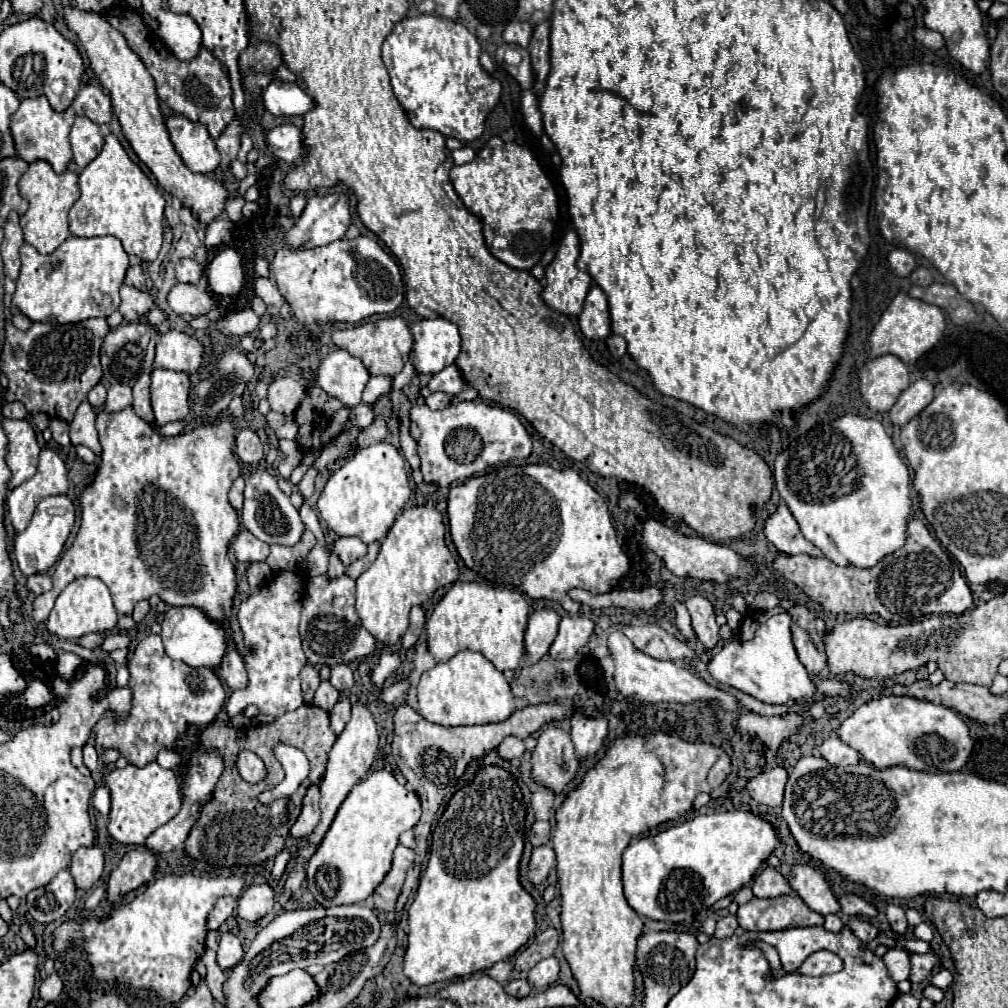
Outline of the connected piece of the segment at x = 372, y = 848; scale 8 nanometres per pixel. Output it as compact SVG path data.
M379 769L361 779L349 797L339 807L339 813L327 831L323 845L307 867L307 887L315 901L323 907L351 905L365 901L375 891L375 885L391 869L393 849L399 835L411 829L421 817L421 801L415 791L407 789L387 769Z

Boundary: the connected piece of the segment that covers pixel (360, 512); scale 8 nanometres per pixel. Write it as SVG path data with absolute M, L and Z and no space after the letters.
M387 441L355 451L341 469L337 469L325 483L319 495L317 509L329 531L339 537L359 537L363 543L383 541L411 497L411 487L405 471L405 459L397 447Z

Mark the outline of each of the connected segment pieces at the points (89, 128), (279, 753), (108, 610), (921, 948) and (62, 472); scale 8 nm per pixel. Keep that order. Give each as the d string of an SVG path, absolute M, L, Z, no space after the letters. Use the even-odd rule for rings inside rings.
M75 117L75 123L71 127L71 147L73 147L73 161L79 169L87 167L103 147L103 135L99 131L99 125L95 125L89 117Z
M275 745L273 755L283 765L285 779L279 785L275 785L273 789L259 793L257 799L263 805L269 805L281 797L289 797L291 793L295 793L299 789L301 781L309 775L309 761L301 749L293 749L291 745Z
M79 577L73 583L69 583L57 597L47 619L49 633L57 635L59 639L77 639L95 631L109 633L115 625L117 625L117 613L111 601L111 593L107 585L95 577Z
M902 937L899 939L899 941L904 949L914 953L926 953L930 948L929 942L915 938Z
M41 449L37 473L25 481L23 485L15 487L7 495L7 513L17 533L21 533L35 511L35 505L49 495L67 493L67 469L63 459L53 449Z

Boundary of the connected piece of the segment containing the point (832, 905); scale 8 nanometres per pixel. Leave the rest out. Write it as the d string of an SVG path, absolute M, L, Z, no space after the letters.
M799 863L793 867L793 871L789 875L789 883L791 883L793 891L809 905L809 909L815 909L821 915L841 911L841 905L839 905L837 897L833 895L829 881L821 869Z

